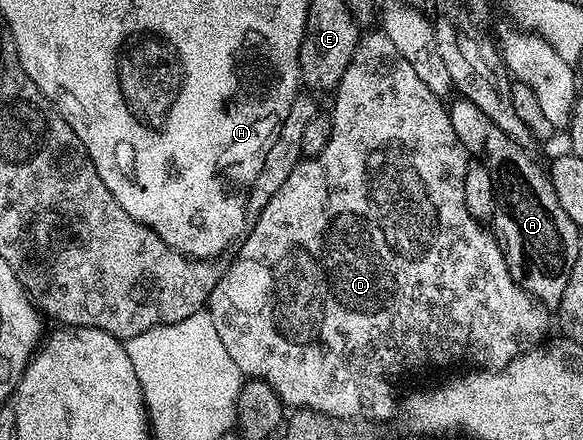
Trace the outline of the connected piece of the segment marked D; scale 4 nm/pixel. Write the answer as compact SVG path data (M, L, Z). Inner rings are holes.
M379 29L373 31L373 35L365 34L361 38L359 45L354 49L350 65L346 65L346 73L342 73L340 84L336 86L336 104L330 109L332 139L329 144L317 156L301 158L294 173L290 173L290 178L282 184L282 189L274 193L270 205L266 205L266 209L262 209L260 216L251 224L252 232L250 227L243 236L236 260L225 266L224 274L220 276L218 285L214 285L206 304L208 316L214 321L214 329L218 329L218 337L222 337L222 345L226 345L226 353L230 353L234 365L238 365L241 376L264 379L272 386L274 393L278 393L285 408L305 407L317 410L318 413L329 414L330 417L365 421L388 419L395 413L396 407L398 411L396 382L399 381L400 375L406 374L407 371L416 371L419 367L444 367L447 363L464 362L473 363L473 368L485 371L497 371L499 367L510 365L514 357L524 355L530 348L539 347L545 342L547 335L544 334L548 331L549 315L543 303L532 298L521 284L514 282L506 261L498 259L494 249L490 249L488 259L478 259L480 263L470 261L458 263L456 267L454 263L446 261L444 265L448 265L448 269L444 273L440 273L438 269L432 271L432 257L422 257L422 253L430 255L430 251L422 251L420 245L414 243L416 231L420 231L420 237L424 237L424 231L418 227L420 223L416 219L416 213L412 211L412 199L461 199L464 196L464 178L470 156L465 151L462 141L458 141L454 125L450 125L448 107L440 104L443 103L441 96L426 89L426 81L419 79L410 61L406 61L406 57L402 57L402 53L394 49L394 41L390 41L390 37L386 37ZM472 263L474 267L480 265L478 275L470 271Z

